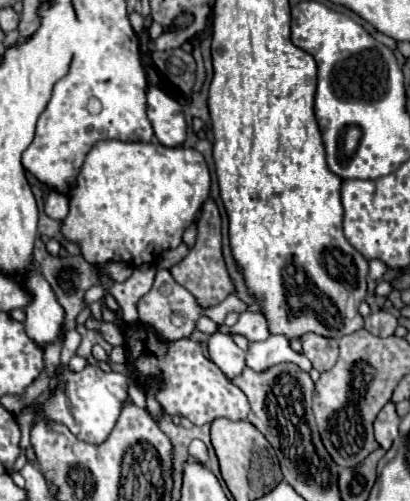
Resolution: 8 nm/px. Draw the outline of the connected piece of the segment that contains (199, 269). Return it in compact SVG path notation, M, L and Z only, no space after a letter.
M213 198L205 200L197 228L199 232L197 232L195 246L179 264L171 268L171 274L177 284L187 288L197 298L197 302L201 302L201 306L217 306L233 292L233 284L229 280L223 254L221 254L221 216L219 216L219 208L213 202Z

